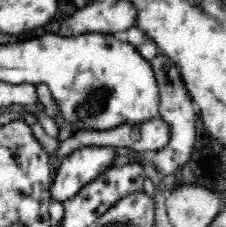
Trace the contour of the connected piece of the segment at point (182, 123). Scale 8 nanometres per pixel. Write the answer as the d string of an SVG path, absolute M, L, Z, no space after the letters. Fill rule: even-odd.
M158 53L151 61L149 61L151 69L156 78L157 87L159 89L159 109L157 115L170 126L170 141L155 150L155 155L151 159L156 171L162 173L163 177L175 174L184 167L186 161L190 161L192 151L194 151L194 139L196 135L196 116L198 112L193 107L192 99L186 92L186 86L178 74L178 68L170 62L166 56Z

